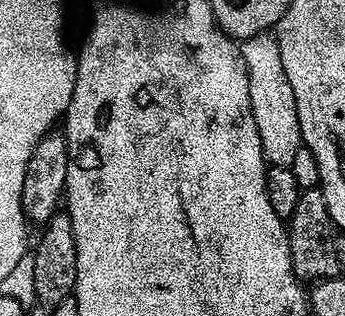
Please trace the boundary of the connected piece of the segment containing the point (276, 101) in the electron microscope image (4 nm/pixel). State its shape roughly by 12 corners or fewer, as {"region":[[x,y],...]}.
{"region":[[267,33],[242,53],[268,166],[291,166],[302,143],[294,88]]}

